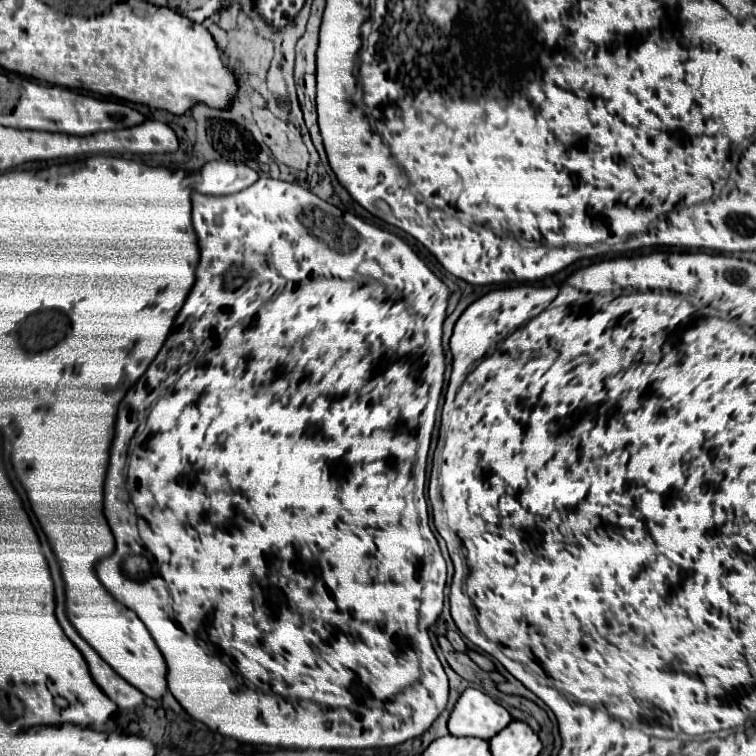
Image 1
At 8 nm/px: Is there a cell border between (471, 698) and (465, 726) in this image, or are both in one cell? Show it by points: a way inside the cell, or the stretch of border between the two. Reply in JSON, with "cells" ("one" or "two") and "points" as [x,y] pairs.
{"cells":"one","points":[[466,704]]}

